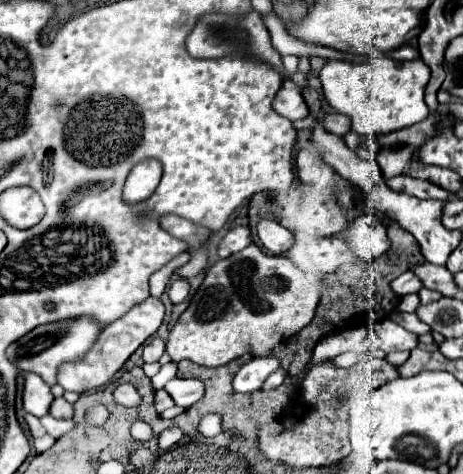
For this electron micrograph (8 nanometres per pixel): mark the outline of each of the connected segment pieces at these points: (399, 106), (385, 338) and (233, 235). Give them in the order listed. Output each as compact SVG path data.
M373 57L365 63L327 61L319 73L327 103L353 121L353 131L361 137L375 137L411 127L429 115L423 91L429 81L429 67L421 59L393 61L389 57Z
M385 319L379 323L379 337L383 341L383 351L397 351L397 349L405 349L411 351L419 345L419 337L407 329L403 329L401 325L397 325L391 319Z
M233 227L233 229L221 239L217 253L219 253L221 259L225 259L225 257L229 257L229 255L233 255L233 253L237 253L237 251L241 251L241 249L245 249L249 243L251 243L251 233L249 233L249 229L247 229L247 227Z

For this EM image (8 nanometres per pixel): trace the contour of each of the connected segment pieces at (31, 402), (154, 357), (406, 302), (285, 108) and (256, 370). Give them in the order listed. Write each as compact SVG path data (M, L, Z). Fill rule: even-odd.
M27 373L25 387L23 387L23 407L27 413L35 417L45 417L49 413L49 407L53 403L53 393L49 385L43 383L43 379L35 373Z
M155 337L155 339L151 339L151 341L145 345L145 349L143 349L143 361L145 361L145 363L159 361L159 357L163 355L163 351L165 351L165 341L159 339L159 337Z
M405 295L401 297L401 303L399 303L399 311L405 311L405 313L415 313L415 309L419 307L419 297L417 295Z
M285 79L281 89L277 91L275 99L273 99L273 109L287 117L289 121L297 121L297 119L303 119L309 115L309 109L301 97L301 89L291 81L291 79Z
M253 357L249 363L245 363L239 373L233 379L233 387L239 393L251 393L261 389L265 379L279 367L279 361L275 357Z

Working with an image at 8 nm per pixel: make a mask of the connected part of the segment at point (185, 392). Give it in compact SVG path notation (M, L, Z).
M171 379L165 385L165 391L173 397L173 401L183 407L189 409L193 403L197 403L203 397L203 383L199 379Z

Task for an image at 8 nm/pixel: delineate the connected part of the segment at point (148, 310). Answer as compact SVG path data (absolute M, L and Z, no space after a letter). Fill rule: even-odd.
M157 297L145 299L145 303L139 303L137 307L133 307L133 311L129 311L125 317L107 325L101 331L93 349L85 355L85 359L81 359L77 363L61 365L59 375L57 375L57 383L65 391L75 391L75 393L85 393L85 391L103 387L105 383L109 383L115 377L115 373L125 365L125 361L135 353L135 349L139 345L143 345L153 333L157 333L157 329L163 323L163 313L165 313L165 307Z

